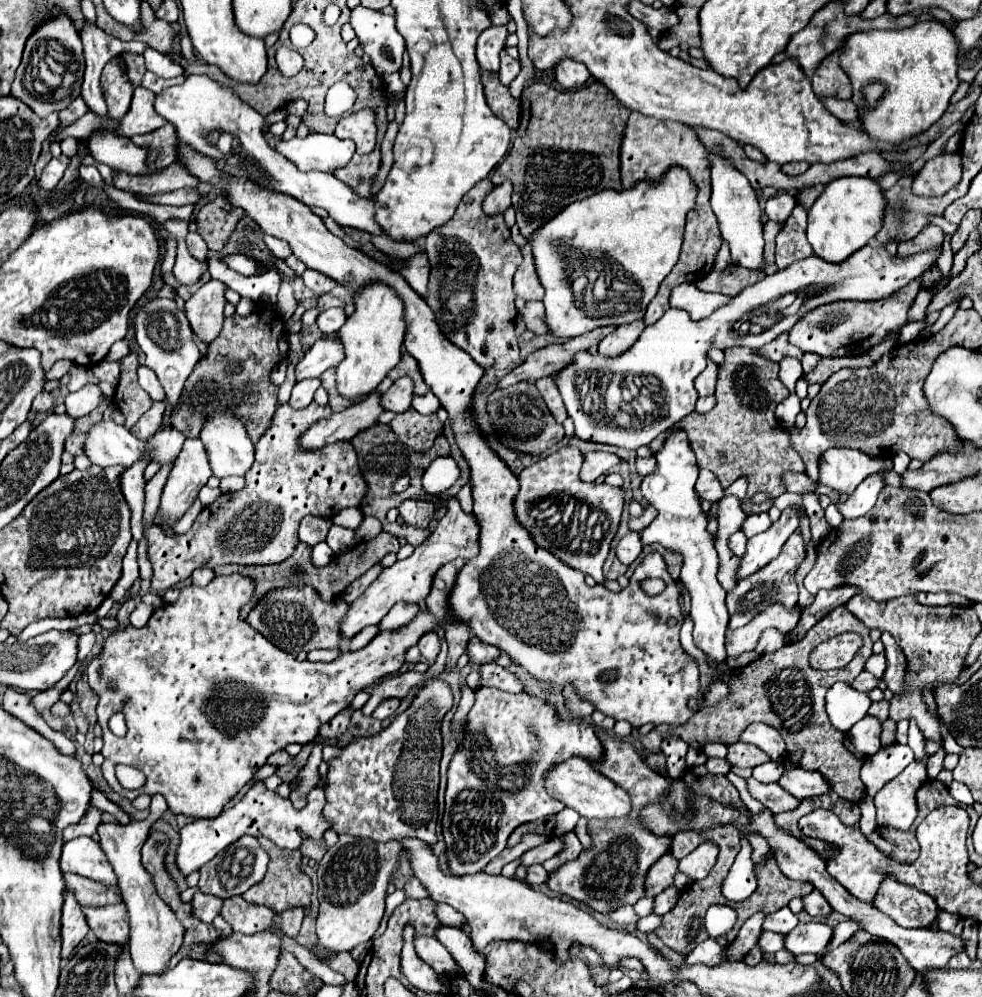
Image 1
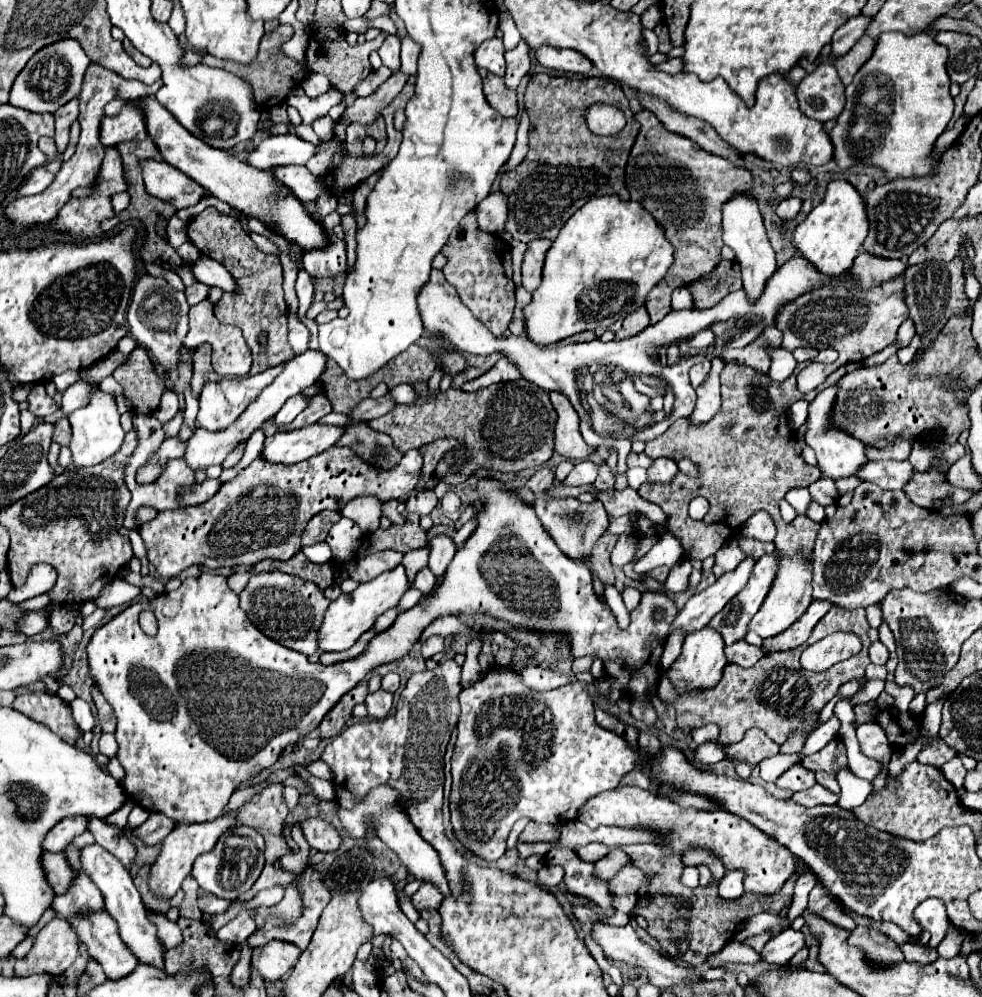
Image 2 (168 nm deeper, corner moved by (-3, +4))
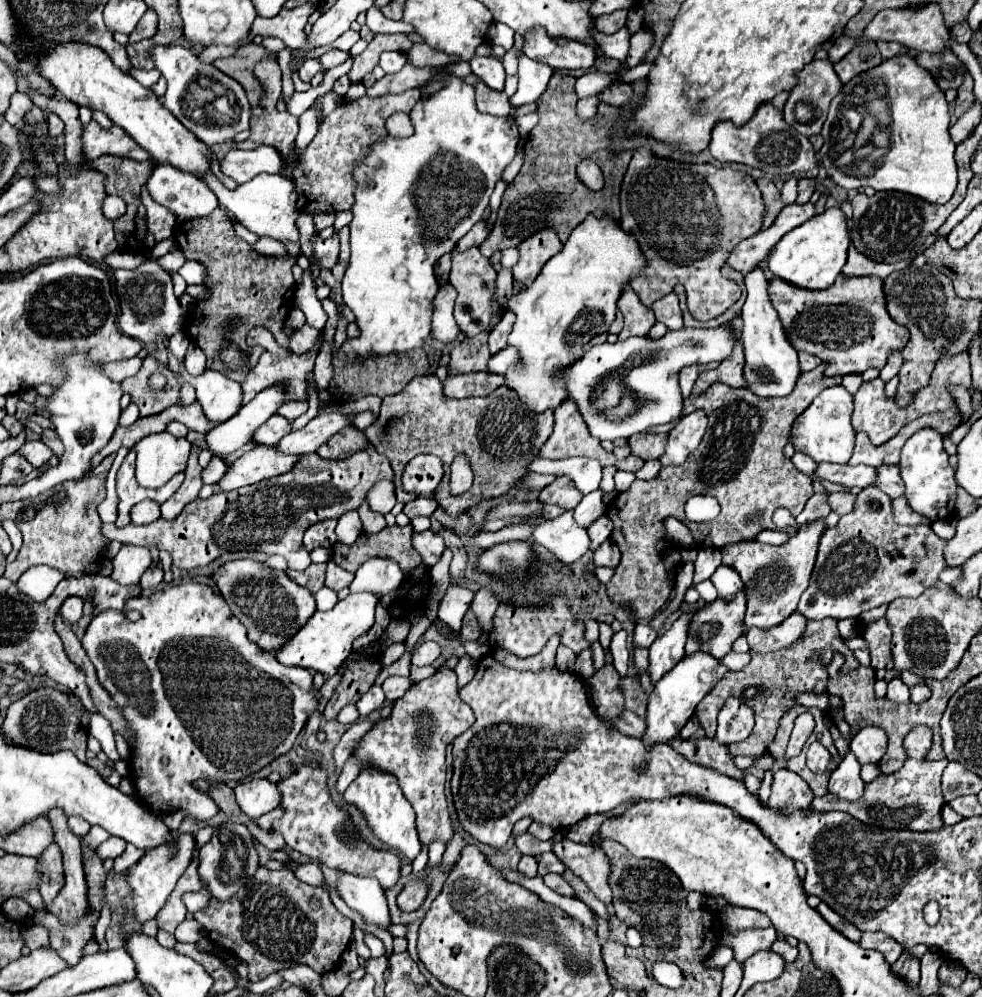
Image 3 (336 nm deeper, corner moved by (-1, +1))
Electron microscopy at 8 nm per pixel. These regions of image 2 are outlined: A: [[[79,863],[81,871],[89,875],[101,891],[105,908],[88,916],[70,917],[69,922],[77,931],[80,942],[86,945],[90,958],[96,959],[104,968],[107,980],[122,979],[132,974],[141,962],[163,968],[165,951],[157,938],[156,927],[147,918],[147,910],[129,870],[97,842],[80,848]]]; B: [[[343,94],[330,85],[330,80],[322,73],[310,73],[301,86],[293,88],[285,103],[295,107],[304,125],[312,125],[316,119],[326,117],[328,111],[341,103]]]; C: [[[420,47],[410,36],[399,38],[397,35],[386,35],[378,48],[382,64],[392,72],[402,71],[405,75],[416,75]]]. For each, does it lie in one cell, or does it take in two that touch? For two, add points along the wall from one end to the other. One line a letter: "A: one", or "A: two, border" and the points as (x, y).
A: two, border (103, 909), (114, 919), (119, 936), (140, 962)
B: two, border (301, 85), (303, 91), (312, 97), (318, 96), (328, 88), (331, 88)
C: two, border (400, 38), (400, 54), (399, 70)

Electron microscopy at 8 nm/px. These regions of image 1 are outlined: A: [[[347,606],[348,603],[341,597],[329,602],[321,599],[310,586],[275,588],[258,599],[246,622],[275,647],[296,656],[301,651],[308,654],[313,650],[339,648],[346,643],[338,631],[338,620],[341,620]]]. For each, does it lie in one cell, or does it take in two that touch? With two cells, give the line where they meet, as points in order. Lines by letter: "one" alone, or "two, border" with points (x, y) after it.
A: one

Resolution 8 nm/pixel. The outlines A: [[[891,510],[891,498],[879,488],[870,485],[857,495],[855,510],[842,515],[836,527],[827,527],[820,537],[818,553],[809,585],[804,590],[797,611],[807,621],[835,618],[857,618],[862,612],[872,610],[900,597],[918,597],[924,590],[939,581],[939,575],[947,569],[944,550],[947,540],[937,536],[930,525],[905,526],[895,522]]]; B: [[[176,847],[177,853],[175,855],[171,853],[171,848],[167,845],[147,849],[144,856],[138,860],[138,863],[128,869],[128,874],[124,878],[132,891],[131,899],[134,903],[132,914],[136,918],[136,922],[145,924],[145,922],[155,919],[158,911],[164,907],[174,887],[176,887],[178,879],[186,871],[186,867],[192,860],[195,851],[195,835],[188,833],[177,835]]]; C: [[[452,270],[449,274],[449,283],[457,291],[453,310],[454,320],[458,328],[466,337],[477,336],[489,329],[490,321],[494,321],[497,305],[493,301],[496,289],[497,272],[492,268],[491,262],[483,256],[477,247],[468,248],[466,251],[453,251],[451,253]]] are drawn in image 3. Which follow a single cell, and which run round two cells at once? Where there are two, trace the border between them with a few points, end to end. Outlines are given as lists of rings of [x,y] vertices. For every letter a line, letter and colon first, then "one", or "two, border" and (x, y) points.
A: one
B: one
C: one

